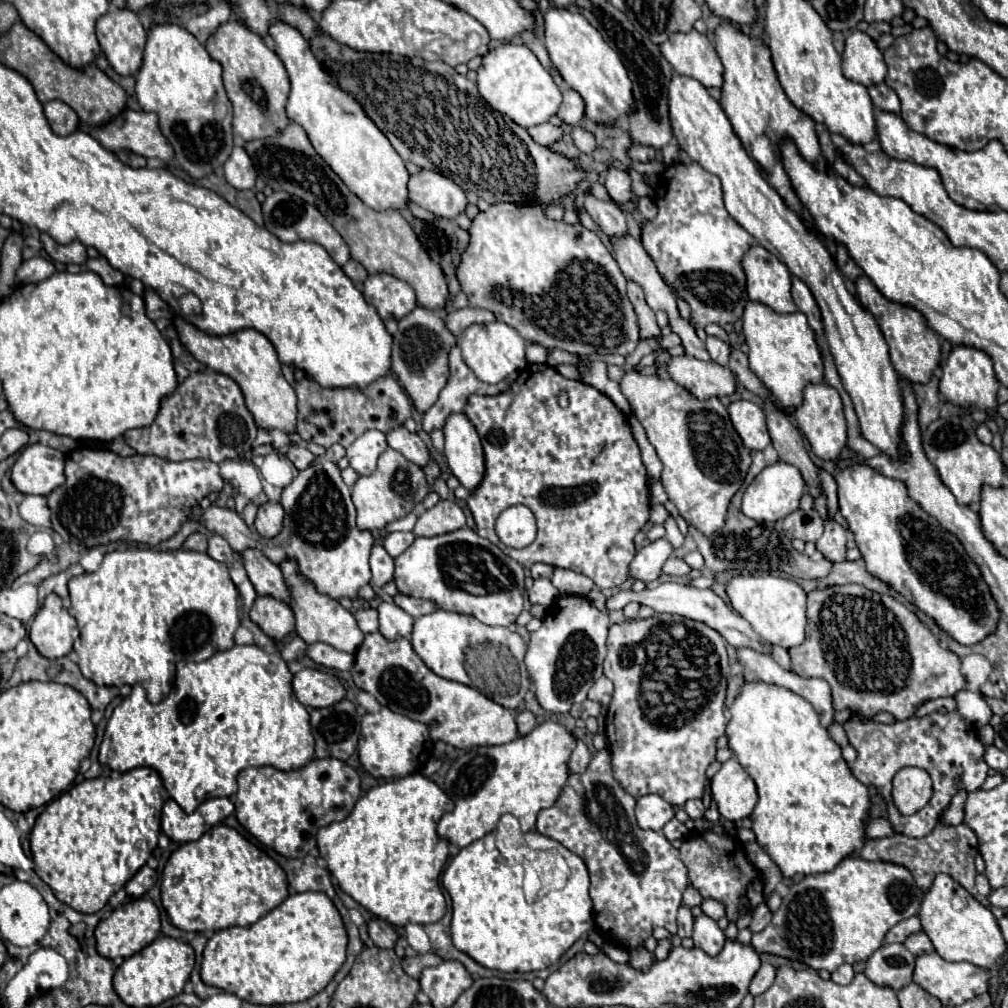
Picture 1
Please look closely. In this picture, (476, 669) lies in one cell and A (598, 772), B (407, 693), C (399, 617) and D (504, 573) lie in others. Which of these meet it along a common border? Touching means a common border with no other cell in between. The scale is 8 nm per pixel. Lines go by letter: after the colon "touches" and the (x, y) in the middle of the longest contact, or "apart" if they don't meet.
A: apart
B: touches (456, 680)
C: touches (412, 628)
D: touches (475, 618)

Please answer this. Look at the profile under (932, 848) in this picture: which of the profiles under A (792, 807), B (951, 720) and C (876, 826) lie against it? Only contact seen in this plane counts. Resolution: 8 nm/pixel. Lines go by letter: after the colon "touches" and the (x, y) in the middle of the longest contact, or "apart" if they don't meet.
A: touches (862, 846)
B: touches (920, 836)
C: touches (880, 837)

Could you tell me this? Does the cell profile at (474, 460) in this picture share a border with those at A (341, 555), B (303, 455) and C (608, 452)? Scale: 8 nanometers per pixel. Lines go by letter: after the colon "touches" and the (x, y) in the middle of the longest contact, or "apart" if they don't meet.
A: apart
B: apart
C: touches (482, 448)

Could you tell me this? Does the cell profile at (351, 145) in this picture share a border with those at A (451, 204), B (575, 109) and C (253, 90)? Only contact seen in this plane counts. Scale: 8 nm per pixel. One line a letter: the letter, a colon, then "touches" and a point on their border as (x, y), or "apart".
A: touches (407, 188)
B: apart
C: touches (288, 79)

